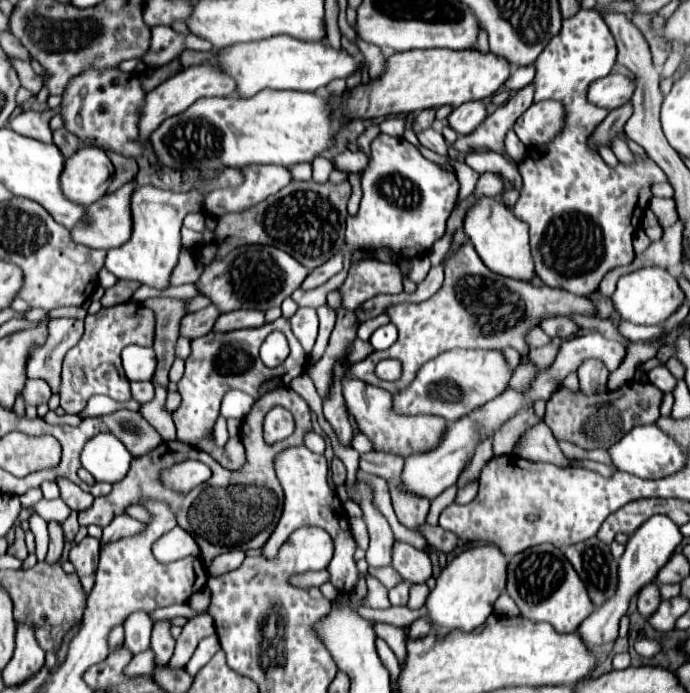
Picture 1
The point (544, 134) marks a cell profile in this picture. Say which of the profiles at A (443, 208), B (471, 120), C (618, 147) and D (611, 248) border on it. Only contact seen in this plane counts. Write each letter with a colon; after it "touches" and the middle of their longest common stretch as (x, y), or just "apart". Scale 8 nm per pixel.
A: apart
B: apart
C: apart
D: touches (562, 122)

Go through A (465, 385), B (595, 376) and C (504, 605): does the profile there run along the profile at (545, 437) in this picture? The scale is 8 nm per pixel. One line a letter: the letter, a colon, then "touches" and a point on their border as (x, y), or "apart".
A: apart
B: apart
C: apart

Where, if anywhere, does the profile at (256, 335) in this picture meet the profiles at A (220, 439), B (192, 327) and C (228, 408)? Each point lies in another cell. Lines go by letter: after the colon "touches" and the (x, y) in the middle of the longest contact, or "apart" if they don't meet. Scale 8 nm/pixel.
A: touches (214, 424)
B: touches (203, 335)
C: touches (234, 389)

